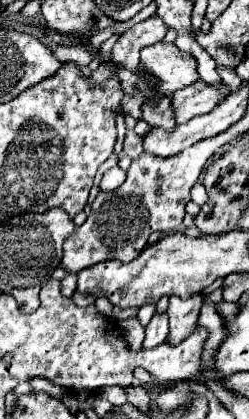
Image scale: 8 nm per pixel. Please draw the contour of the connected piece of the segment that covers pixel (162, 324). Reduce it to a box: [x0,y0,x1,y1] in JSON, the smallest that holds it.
[143,312,169,348]

